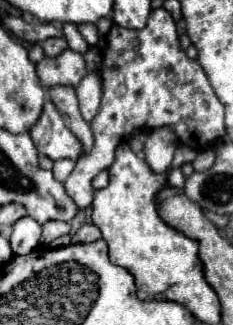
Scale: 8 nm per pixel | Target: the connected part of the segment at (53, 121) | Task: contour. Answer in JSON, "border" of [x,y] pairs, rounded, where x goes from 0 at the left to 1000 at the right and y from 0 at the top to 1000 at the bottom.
{"border":[[[206,311],[189,323],[180,360],[163,378],[129,397],[129,415],[146,428],[146,446],[172,477],[197,477],[215,489],[309,489],[326,495],[352,477],[352,440],[309,415],[309,403],[275,385],[258,348]]]}

